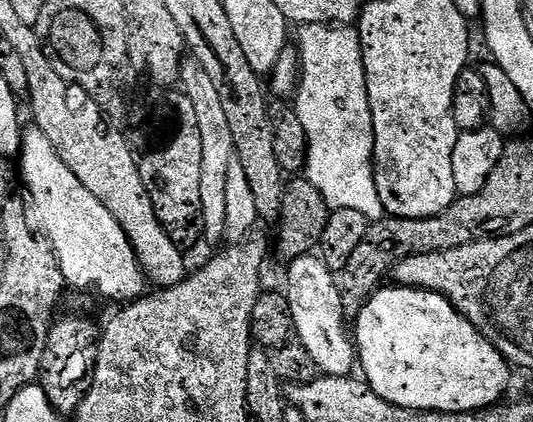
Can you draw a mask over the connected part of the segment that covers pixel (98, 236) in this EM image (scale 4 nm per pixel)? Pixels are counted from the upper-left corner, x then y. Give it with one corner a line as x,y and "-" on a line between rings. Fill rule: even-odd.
29,127
29,130
26,128
22,132
19,161
21,161
21,177
29,188
27,197
31,202
32,212
35,217
37,212
37,217
41,220
40,232
53,246
53,254
61,265
66,286
94,289
95,292
102,293
113,301
121,301
117,303
136,301
142,296
147,289
145,273
139,267
137,256
127,235
123,235
123,227
119,227
119,223
115,223
115,218
111,216
111,211
107,211
107,207
103,207
103,203
99,203
99,199
95,199
95,195
91,195
91,191
87,191
87,187
79,183
79,179
75,179
71,167
67,167
67,163
59,159
59,151
51,147
51,139
47,139
47,135
43,135
41,129

